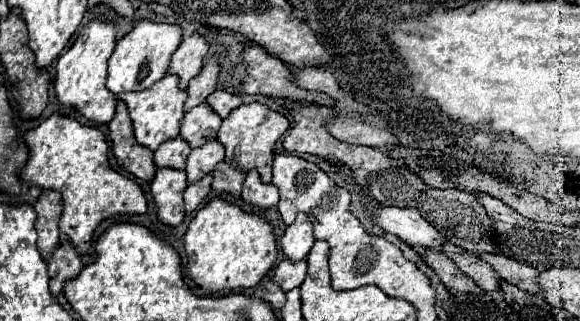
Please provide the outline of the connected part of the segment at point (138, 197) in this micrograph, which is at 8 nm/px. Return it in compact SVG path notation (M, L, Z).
M54 112L52 116L42 120L36 128L28 130L24 140L30 148L30 158L28 158L28 164L20 170L20 178L34 184L34 186L40 186L42 190L50 188L50 190L58 190L62 194L64 210L60 216L60 232L64 232L80 252L88 252L88 248L92 244L90 240L94 236L94 230L104 218L110 218L114 214L142 214L142 212L146 212L146 196L144 196L140 184L134 178L122 176L116 170L112 170L112 166L108 162L108 142L106 142L106 136L100 128L80 124L72 116L66 116L62 112Z

